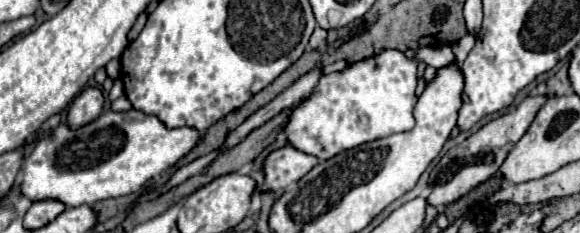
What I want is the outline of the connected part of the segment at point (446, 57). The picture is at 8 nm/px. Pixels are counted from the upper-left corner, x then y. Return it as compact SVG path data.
M428 45L422 47L418 51L418 55L414 59L408 59L402 51L398 49L382 49L376 55L364 57L360 61L350 63L346 69L336 71L336 73L328 73L324 75L318 85L312 89L312 93L292 109L292 113L288 115L288 123L284 125L282 133L286 135L288 143L292 147L296 147L302 153L314 155L320 161L326 161L328 157L334 157L340 151L352 149L356 145L380 139L380 137L388 137L392 133L402 133L402 131L410 131L414 127L414 105L418 101L416 95L417 87L417 69L420 62L426 65L432 65L434 69L438 69L440 65L448 65L454 61L454 53L448 45Z

